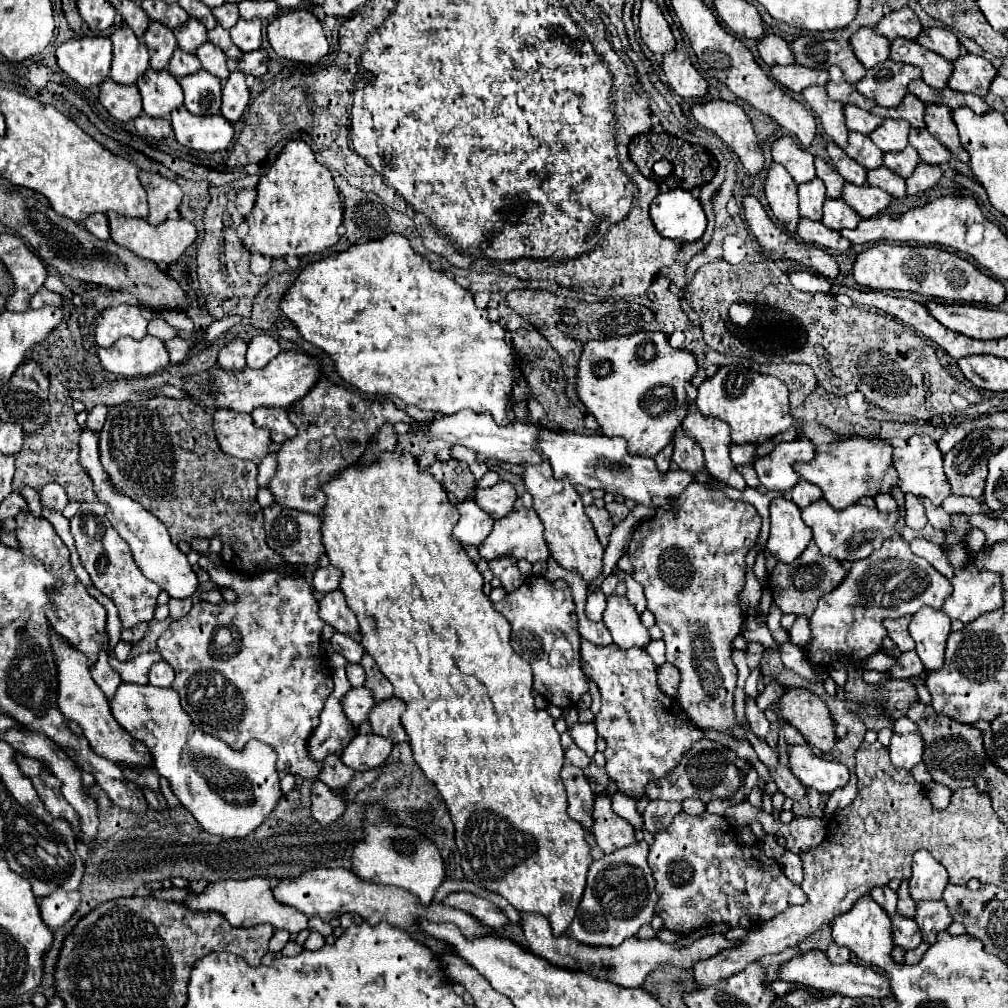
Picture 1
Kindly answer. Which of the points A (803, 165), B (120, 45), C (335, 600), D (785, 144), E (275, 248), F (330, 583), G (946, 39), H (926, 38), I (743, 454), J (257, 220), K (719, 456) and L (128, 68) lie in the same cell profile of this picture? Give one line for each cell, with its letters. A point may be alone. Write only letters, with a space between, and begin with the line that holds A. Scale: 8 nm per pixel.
A D
B L
C
E J
F
G H
I
K

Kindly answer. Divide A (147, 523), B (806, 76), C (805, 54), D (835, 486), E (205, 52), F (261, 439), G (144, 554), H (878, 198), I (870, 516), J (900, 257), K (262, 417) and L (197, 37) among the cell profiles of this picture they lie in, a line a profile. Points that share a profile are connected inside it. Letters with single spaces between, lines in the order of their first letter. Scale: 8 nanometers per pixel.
A G
B
C
D
E
F
H
I
J
K
L

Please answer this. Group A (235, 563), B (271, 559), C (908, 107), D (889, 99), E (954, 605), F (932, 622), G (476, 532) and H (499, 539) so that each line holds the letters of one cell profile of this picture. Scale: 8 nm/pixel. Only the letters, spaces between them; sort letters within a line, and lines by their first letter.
A B
C
D
E
F
G
H

